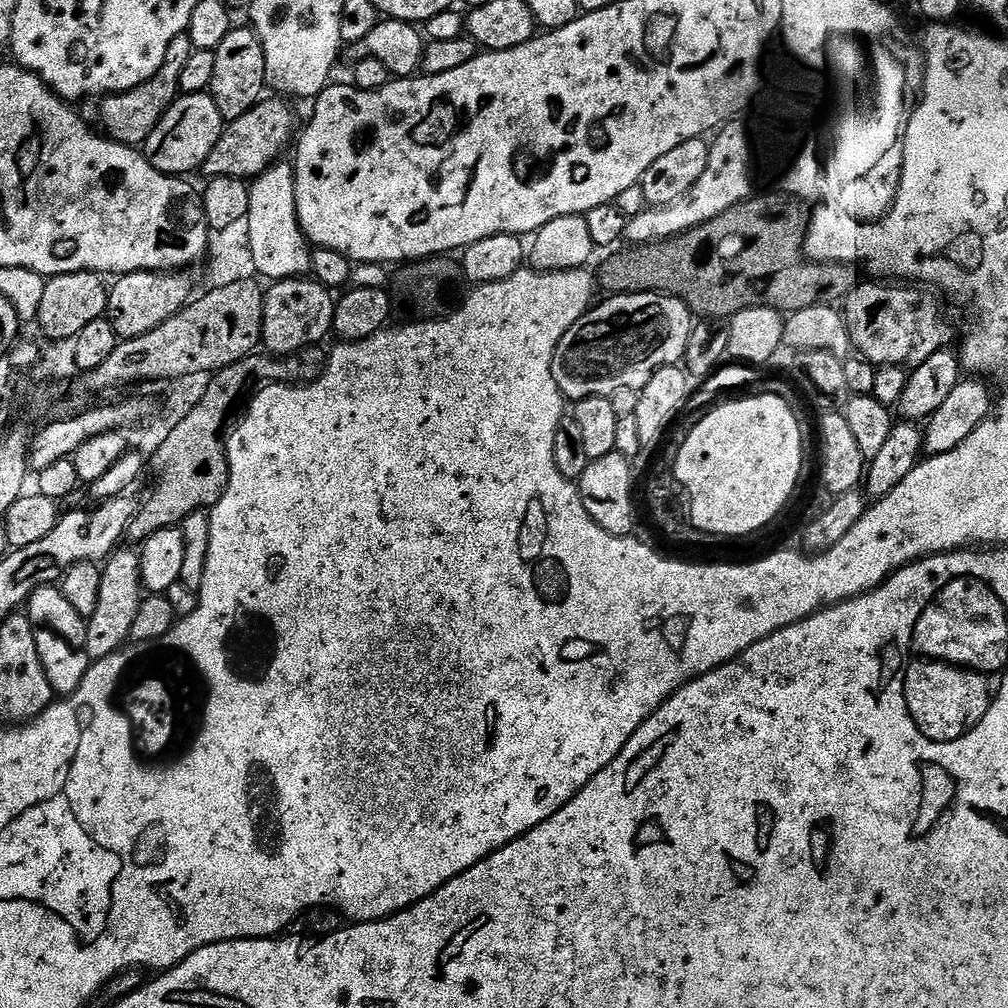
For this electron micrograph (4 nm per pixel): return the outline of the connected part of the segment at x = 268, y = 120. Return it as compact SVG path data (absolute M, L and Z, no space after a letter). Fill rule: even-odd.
M265 98L254 105L249 112L242 114L242 118L231 121L225 127L224 133L218 138L214 150L210 150L210 158L206 158L202 169L205 177L229 176L248 182L262 175L267 168L272 167L281 159L280 156L293 143L298 132L296 116L287 99ZM288 103L288 104L287 104ZM293 135L293 136L292 136ZM292 140L292 141L291 141Z

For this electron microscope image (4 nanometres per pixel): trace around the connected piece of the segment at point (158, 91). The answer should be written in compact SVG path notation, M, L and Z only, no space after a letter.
M188 35L174 38L174 42L170 42L170 50L166 50L166 62L162 62L154 78L125 92L113 92L99 101L100 120L104 123L103 131L109 140L117 140L119 144L134 149L139 149L148 141L150 134L154 134L158 122L162 122L162 118L168 112L168 107L181 95L182 69L186 67L186 62L190 62L193 51Z

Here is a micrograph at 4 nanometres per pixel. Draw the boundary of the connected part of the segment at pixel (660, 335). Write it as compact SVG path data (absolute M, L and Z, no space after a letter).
M634 292L630 296L612 294L604 299L608 300L602 301L600 305L597 303L595 306L589 307L588 311L584 313L583 318L578 322L574 322L574 326L570 326L570 330L566 330L562 342L558 342L558 346L554 350L554 362L552 363L554 382L558 382L558 390L564 396L565 401L575 402L577 400L585 400L591 396L610 397L614 394L614 390L619 390L622 387L630 387L637 390L642 389L646 386L646 382L650 382L650 378L659 368L671 368L679 365L683 361L684 351L686 350L688 339L694 327L694 317L688 311L688 307L678 297L658 292Z

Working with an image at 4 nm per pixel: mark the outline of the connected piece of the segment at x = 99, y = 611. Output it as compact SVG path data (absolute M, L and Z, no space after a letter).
M117 547L116 551L102 564L97 605L94 606L94 614L87 617L86 650L89 661L101 660L121 651L125 647L124 642L126 643L131 634L134 618L138 615L142 601L140 554L135 547L124 547Z

